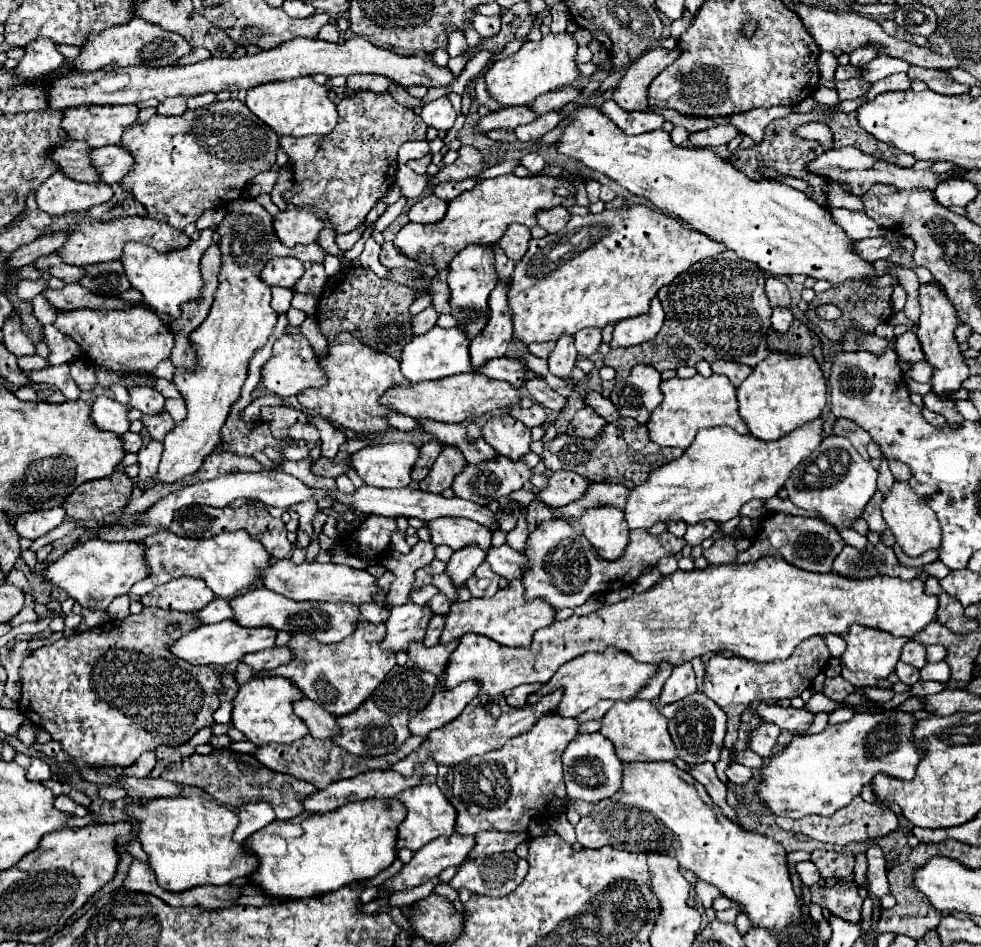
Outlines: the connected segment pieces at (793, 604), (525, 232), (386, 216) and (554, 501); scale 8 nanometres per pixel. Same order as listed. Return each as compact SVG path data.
M768 556L750 564L730 564L730 566L710 566L706 570L694 568L692 572L676 570L670 576L664 576L658 584L642 594L634 594L628 600L622 600L612 606L602 606L588 616L572 616L564 622L554 622L552 626L540 628L534 634L534 640L528 648L508 648L494 640L488 640L480 634L464 634L458 648L452 652L448 668L444 672L446 688L454 688L456 684L474 678L482 684L480 700L482 704L490 698L502 696L506 690L512 690L520 684L540 682L546 684L556 670L586 652L604 650L614 646L618 650L628 652L640 662L662 662L670 660L672 664L692 660L694 656L704 656L708 652L726 652L738 658L746 658L752 662L772 662L786 660L794 648L814 634L846 634L850 624L862 624L870 628L878 628L890 632L894 636L914 638L918 630L936 620L938 598L928 596L924 592L924 582L920 578L902 580L902 578L864 578L864 580L848 580L844 576L814 574L790 566L786 560Z
M512 224L500 238L498 246L506 252L508 258L520 262L528 250L528 242L530 242L530 228L526 228L524 224Z
M401 196L398 202L388 206L385 213L375 223L377 231L382 232L384 229L386 229L401 214L407 201L408 200L406 200L404 196Z
M554 472L550 476L548 488L542 490L538 498L548 506L568 506L570 502L576 502L580 496L584 496L590 486L592 482L584 480L576 472Z

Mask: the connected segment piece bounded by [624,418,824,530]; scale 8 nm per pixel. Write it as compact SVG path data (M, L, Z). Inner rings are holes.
M816 418L776 442L760 440L752 434L738 434L734 428L716 426L696 434L692 446L680 456L656 468L648 480L628 496L624 518L628 528L648 530L656 522L682 520L696 524L700 520L726 522L740 514L740 508L754 500L768 500L784 486L790 472L806 460L824 440L824 420Z

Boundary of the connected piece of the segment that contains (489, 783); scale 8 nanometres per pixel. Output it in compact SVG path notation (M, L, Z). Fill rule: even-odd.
M548 714L542 716L530 732L508 740L500 750L484 754L482 760L480 756L474 756L464 764L438 766L438 786L458 812L456 832L464 836L482 830L522 834L528 832L528 824L536 820L544 808L548 808L550 814L568 808L578 810L580 816L588 814L592 804L584 800L568 800L562 780L560 756L566 744L578 734L578 726L578 718Z

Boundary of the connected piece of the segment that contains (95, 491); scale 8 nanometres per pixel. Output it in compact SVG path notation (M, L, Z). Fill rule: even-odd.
M116 470L112 476L108 478L100 478L100 480L90 480L80 484L80 488L76 488L66 500L64 500L64 510L68 514L68 518L86 524L86 520L90 522L104 522L110 520L114 514L122 512L122 508L128 504L130 496L134 490L134 482L132 478L124 472L124 470Z

